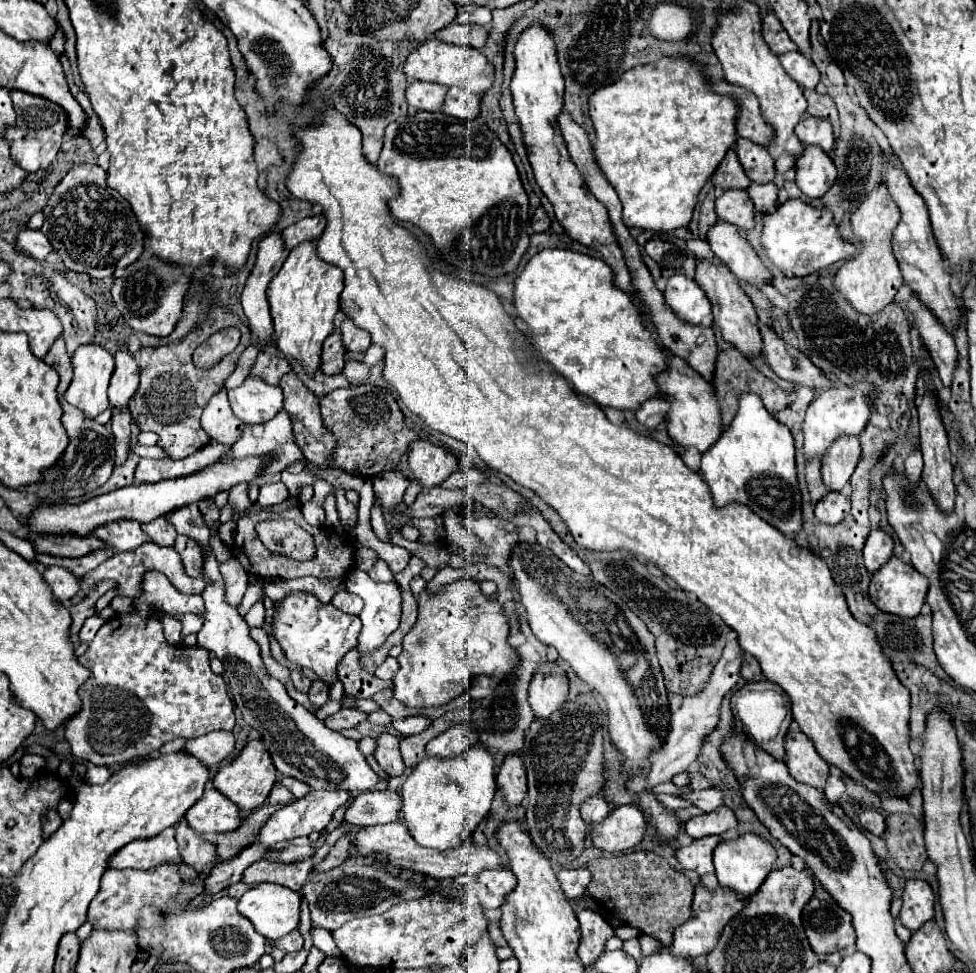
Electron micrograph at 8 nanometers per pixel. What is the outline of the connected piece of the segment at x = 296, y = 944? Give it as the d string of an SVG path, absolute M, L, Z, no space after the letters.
M288 934L286 938L274 940L272 946L274 948L282 948L284 952L294 952L294 950L300 950L302 948L302 940L298 940L298 934Z

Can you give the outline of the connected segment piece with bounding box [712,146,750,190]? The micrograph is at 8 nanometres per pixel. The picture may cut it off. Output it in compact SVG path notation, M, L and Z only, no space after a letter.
M734 146L726 152L722 164L716 168L716 172L712 174L712 184L718 190L728 190L728 188L748 188L750 180L744 174L742 164L736 158Z

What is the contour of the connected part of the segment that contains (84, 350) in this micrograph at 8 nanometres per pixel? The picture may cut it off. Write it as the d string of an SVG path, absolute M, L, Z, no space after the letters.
M98 344L80 346L72 356L74 380L64 398L84 412L86 418L96 418L110 408L106 398L110 378L114 374L114 356Z

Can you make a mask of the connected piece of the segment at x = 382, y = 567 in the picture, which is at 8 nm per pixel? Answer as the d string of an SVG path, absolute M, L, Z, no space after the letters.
M378 560L378 562L376 562L376 566L368 572L368 576L370 576L372 580L376 580L376 582L388 582L388 580L392 580L392 578L394 578L394 574L390 572L390 568L386 566L386 562L384 562L384 560Z

